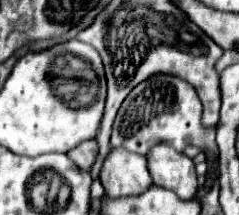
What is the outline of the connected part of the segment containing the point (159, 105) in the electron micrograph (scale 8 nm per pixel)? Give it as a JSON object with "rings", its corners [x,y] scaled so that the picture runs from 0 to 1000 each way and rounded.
{"rings":[[[636,344],[577,391],[510,474],[469,595],[469,679],[510,679],[569,716],[611,716],[644,670],[695,670],[728,698],[828,679],[862,707],[870,781],[912,744],[912,679],[895,651],[895,586],[845,577],[845,474],[820,419],[728,344]]]}

